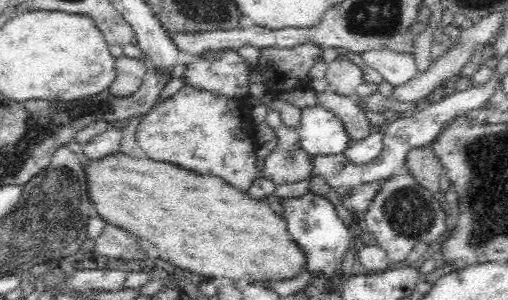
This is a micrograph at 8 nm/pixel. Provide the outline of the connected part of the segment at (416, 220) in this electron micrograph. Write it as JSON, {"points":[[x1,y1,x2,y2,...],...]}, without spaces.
{"points":[[409,172,391,175,381,180,381,187,366,210,367,230,393,263,403,261,416,245,426,242,430,246,445,231,447,215,439,204,433,193,416,182]]}

